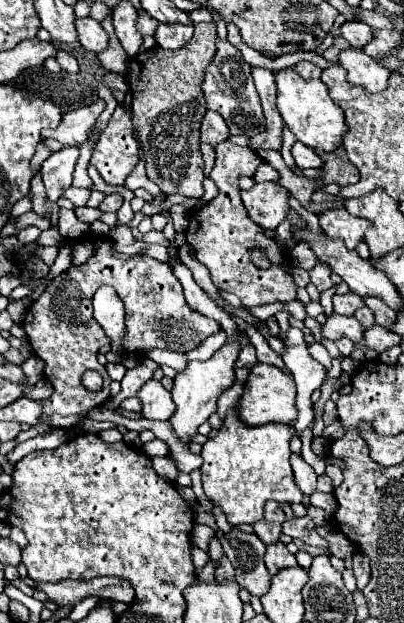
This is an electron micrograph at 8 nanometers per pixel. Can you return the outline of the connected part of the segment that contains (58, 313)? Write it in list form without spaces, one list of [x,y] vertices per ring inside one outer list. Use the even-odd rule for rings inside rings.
[[[85,237],[73,242],[72,255],[76,244],[90,244],[93,256],[83,266],[71,266],[67,272],[53,278],[45,292],[33,302],[25,316],[25,334],[33,352],[45,362],[45,376],[53,386],[49,402],[41,402],[41,420],[39,424],[49,424],[51,428],[73,428],[77,426],[89,410],[101,406],[107,398],[93,398],[93,392],[87,392],[81,384],[85,370],[99,366],[97,352],[101,346],[109,344],[107,334],[99,328],[97,320],[81,322],[81,300],[91,300],[99,286],[113,286],[119,298],[125,304],[125,336],[123,350],[129,354],[145,352],[151,348],[165,348],[173,352],[189,352],[199,346],[207,336],[219,330],[219,324],[211,318],[201,316],[191,310],[185,302],[181,282],[173,276],[169,264],[157,262],[151,256],[127,256],[119,254],[113,248],[113,242],[107,238],[89,239]]]

